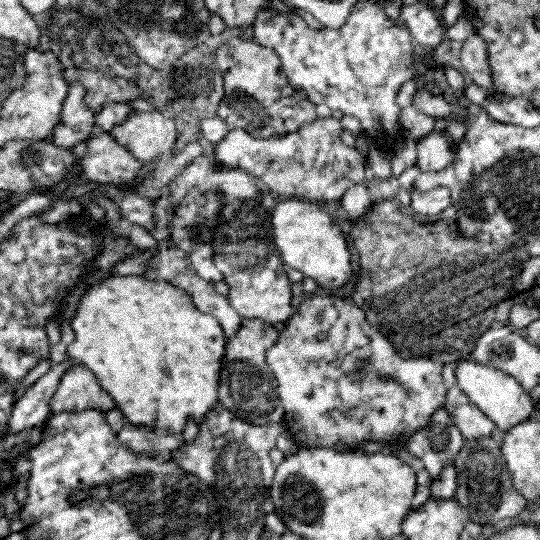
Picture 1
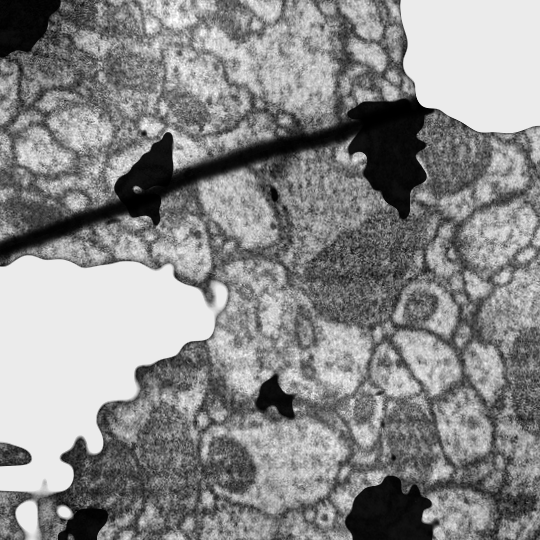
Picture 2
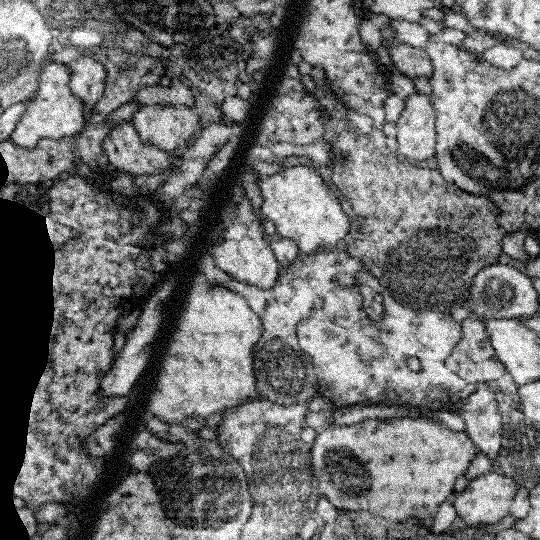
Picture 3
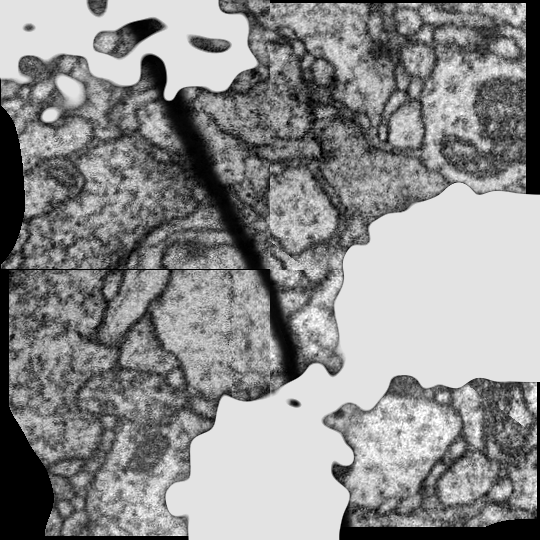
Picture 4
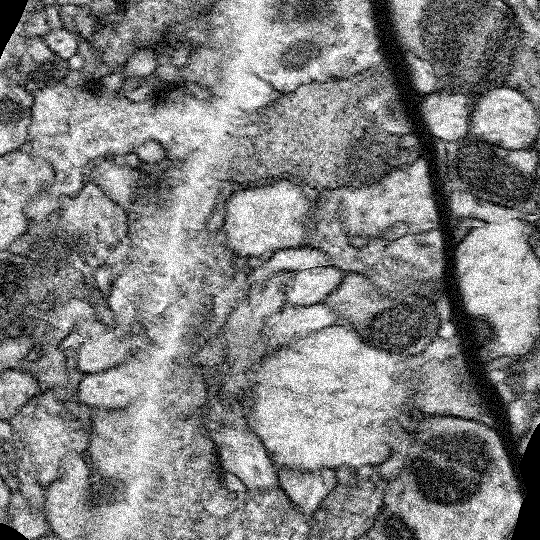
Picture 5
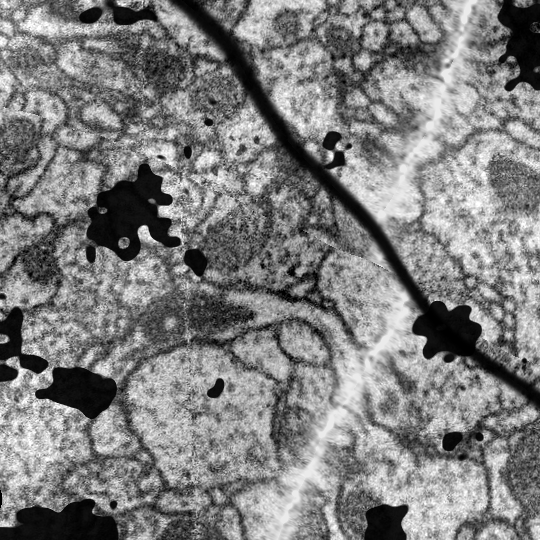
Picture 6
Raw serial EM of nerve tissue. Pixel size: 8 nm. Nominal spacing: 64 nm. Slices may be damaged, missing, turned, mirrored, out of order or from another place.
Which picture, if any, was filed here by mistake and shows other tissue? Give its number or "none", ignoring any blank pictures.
none

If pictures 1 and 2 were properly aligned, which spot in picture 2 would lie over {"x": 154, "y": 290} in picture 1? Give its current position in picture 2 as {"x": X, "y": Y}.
{"x": 75, "y": 242}

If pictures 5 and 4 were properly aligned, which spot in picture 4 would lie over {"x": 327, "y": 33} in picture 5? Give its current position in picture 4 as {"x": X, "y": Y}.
{"x": 494, "y": 167}

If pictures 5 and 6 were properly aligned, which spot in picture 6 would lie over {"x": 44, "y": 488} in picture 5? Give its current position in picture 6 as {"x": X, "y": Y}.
{"x": 11, "y": 206}

